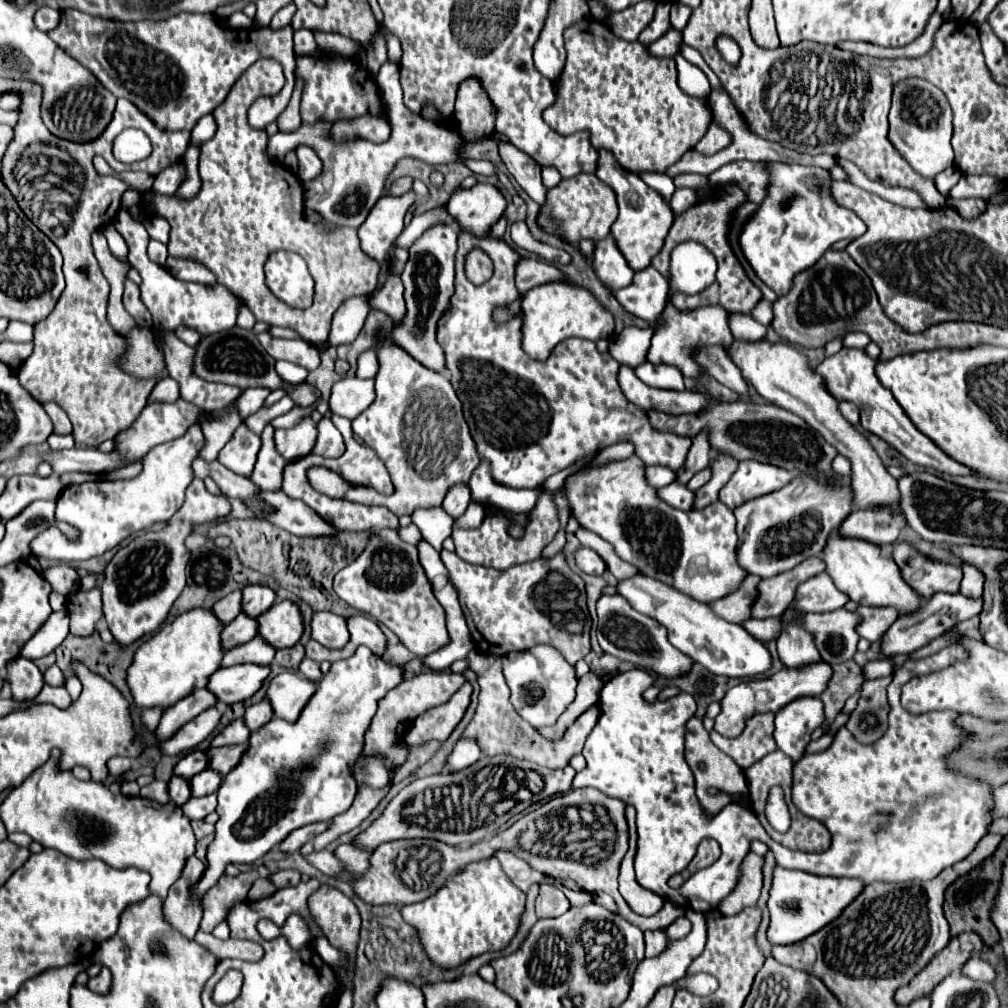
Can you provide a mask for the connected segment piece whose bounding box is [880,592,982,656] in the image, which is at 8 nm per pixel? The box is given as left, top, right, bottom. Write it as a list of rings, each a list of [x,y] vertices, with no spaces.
[[[936,594],[932,596],[926,604],[924,604],[924,612],[914,612],[912,616],[902,616],[898,618],[882,636],[880,640],[880,652],[884,656],[898,656],[898,654],[910,654],[922,646],[926,646],[928,642],[932,642],[936,636],[940,636],[940,632],[956,626],[962,620],[968,620],[976,614],[980,614],[982,610],[982,600],[968,600],[962,594]]]

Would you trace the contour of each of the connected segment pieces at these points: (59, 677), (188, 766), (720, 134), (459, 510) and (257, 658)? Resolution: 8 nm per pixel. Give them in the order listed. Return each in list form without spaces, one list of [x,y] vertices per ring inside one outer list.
[[[56,664],[51,666],[44,674],[45,683],[48,682],[50,686],[60,687],[65,686],[65,676],[63,676],[63,672],[58,668]]]
[[[200,750],[188,752],[174,766],[174,776],[182,776],[184,780],[190,780],[192,776],[196,776],[198,772],[202,772],[206,768],[206,762],[208,762],[208,758],[204,756],[204,752],[200,752]]]
[[[712,122],[706,136],[700,140],[700,144],[696,144],[696,150],[704,156],[710,156],[710,154],[716,154],[720,148],[724,148],[728,142],[730,142],[730,136]]]
[[[458,484],[456,488],[450,488],[448,496],[442,502],[442,508],[452,516],[458,518],[464,514],[466,506],[470,504],[470,488],[468,484]]]
[[[250,640],[238,648],[232,648],[224,654],[222,666],[234,666],[234,664],[258,664],[258,666],[268,666],[274,658],[274,648],[266,644],[264,640]]]

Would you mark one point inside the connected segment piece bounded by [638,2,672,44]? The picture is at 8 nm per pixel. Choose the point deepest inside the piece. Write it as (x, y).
(660, 25)

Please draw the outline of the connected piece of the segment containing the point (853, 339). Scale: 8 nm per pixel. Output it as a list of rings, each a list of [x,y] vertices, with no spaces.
[[[848,332],[846,336],[844,336],[844,340],[842,340],[842,344],[844,344],[844,348],[866,348],[866,344],[870,342],[870,338],[866,336],[866,334],[858,334],[858,332]]]

